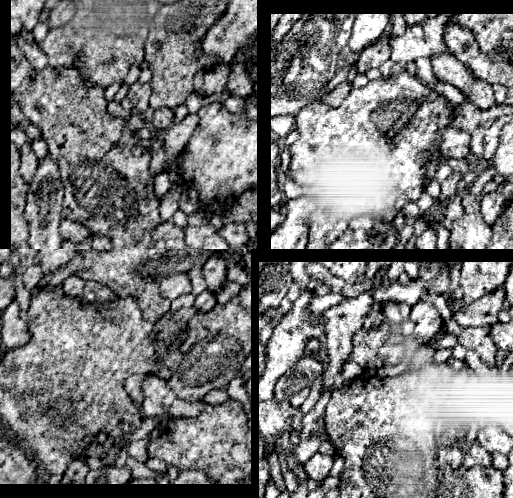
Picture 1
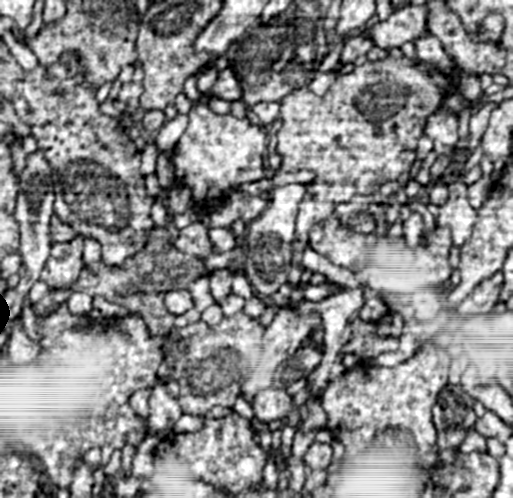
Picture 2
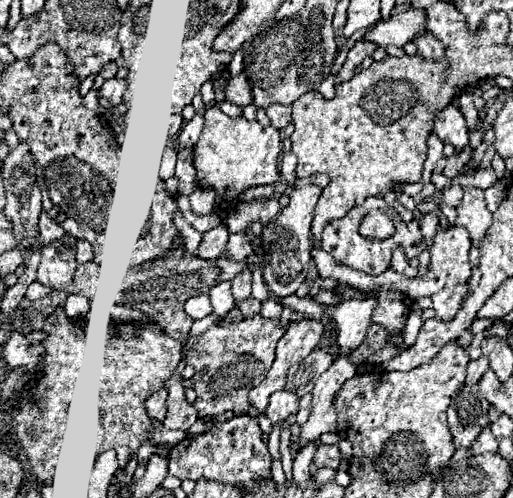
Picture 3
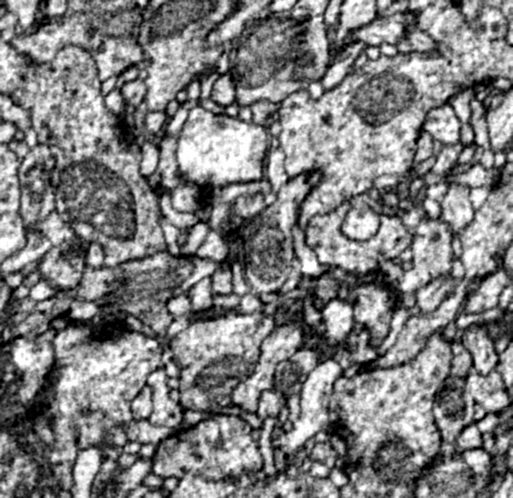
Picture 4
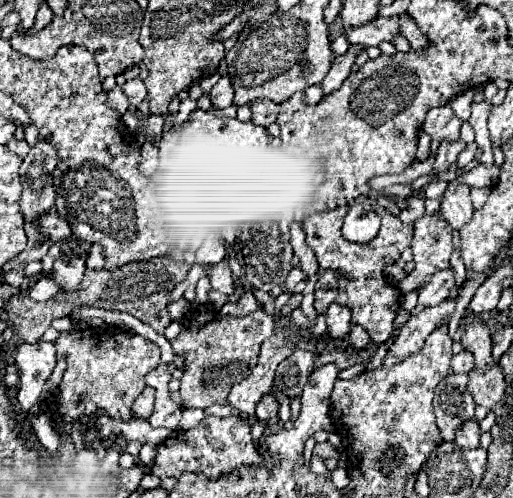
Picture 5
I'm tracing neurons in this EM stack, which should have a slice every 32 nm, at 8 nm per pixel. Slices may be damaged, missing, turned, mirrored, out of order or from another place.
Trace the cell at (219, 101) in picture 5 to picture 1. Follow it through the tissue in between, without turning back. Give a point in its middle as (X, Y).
(239, 84)

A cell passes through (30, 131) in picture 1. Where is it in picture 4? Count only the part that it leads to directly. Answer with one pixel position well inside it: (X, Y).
(0, 105)

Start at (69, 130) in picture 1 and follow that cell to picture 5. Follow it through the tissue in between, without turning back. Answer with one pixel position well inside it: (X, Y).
(100, 194)

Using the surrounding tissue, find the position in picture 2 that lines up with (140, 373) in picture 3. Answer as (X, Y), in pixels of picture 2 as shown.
(126, 370)

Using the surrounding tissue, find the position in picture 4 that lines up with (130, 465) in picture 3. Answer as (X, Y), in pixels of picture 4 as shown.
(114, 462)

